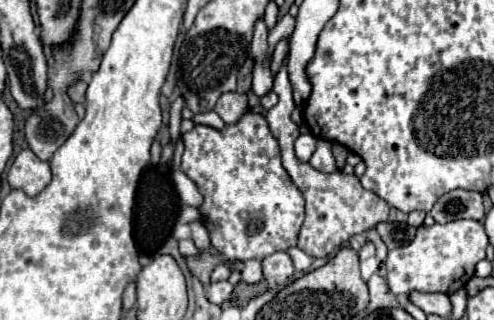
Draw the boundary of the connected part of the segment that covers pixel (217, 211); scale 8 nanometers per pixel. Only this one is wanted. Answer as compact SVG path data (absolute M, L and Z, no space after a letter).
M244 113L242 119L234 125L226 125L224 129L212 129L206 125L196 125L192 131L184 133L184 155L180 163L180 171L186 173L200 193L204 195L204 203L200 213L204 217L204 225L210 233L212 245L218 249L218 257L200 251L202 259L186 259L192 273L202 281L204 287L210 283L210 273L218 263L224 261L248 261L248 259L264 259L276 251L284 251L296 245L298 229L304 221L304 197L298 187L292 183L290 175L282 167L278 141L272 137L264 115L260 113Z

